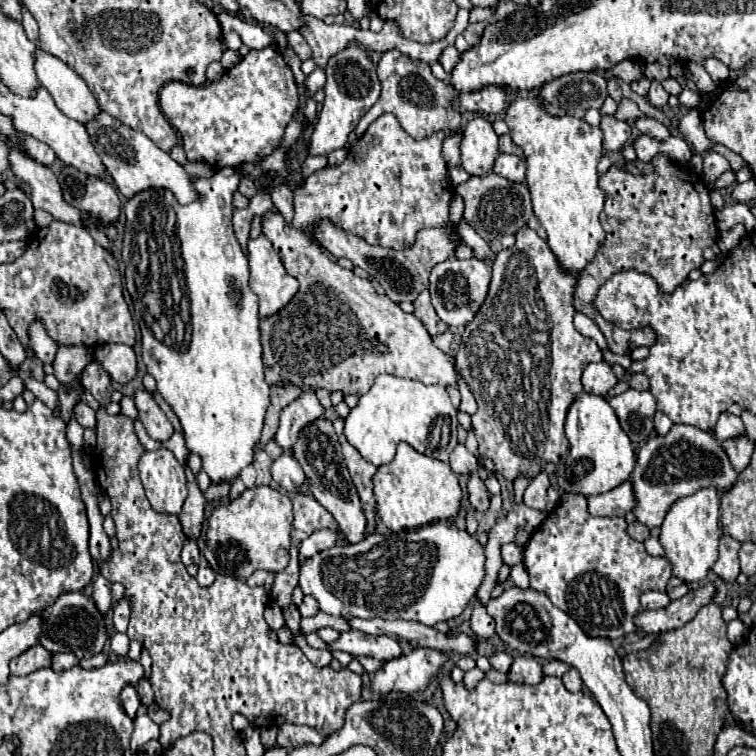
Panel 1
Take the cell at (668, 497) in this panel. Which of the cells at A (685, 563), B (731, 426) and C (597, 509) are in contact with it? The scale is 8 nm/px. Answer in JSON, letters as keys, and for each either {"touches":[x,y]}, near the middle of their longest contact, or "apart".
{"A":{"touches":[688,496]},"B":{"touches":[716,438]},"C":{"touches":[634,494]}}

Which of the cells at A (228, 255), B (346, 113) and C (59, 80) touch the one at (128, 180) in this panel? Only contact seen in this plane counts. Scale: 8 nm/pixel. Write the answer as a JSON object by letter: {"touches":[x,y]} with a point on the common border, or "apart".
{"A":{"touches":[171,192]},"B":"apart","C":{"touches":[93,119]}}

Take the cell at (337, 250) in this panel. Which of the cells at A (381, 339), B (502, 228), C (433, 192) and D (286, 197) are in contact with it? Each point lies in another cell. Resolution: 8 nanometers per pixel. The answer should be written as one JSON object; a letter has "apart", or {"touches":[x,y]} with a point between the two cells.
{"A":{"touches":[321,246]},"B":{"touches":[463,202]},"C":{"touches":[383,245]},"D":"apart"}

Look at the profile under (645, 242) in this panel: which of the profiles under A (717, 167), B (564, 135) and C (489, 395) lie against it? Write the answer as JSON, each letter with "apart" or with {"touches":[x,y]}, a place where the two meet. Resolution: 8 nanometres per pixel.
{"A":{"touches":[704,182]},"B":{"touches":[600,225]},"C":{"touches":[573,293]}}

